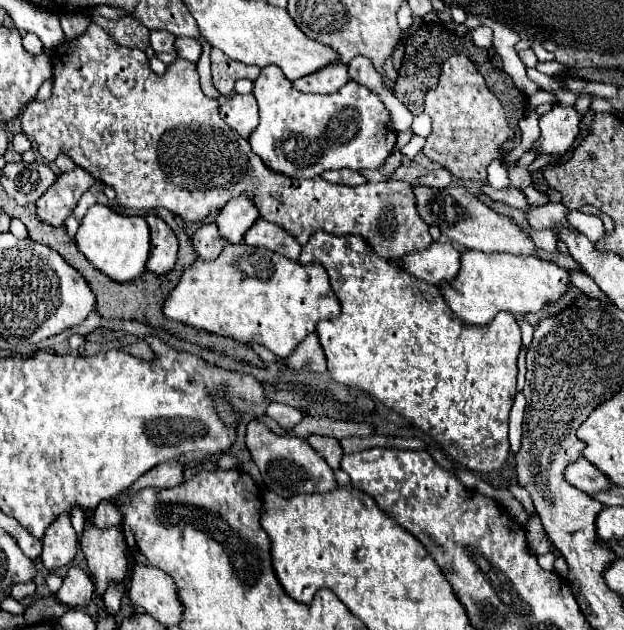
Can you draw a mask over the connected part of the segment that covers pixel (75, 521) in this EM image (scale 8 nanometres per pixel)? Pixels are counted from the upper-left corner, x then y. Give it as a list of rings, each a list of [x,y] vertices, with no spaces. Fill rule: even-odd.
[[[74,506],[71,510],[70,519],[72,526],[77,533],[78,539],[80,539],[84,530],[85,523],[85,515],[83,510],[81,510],[81,508],[79,508],[78,506]]]

